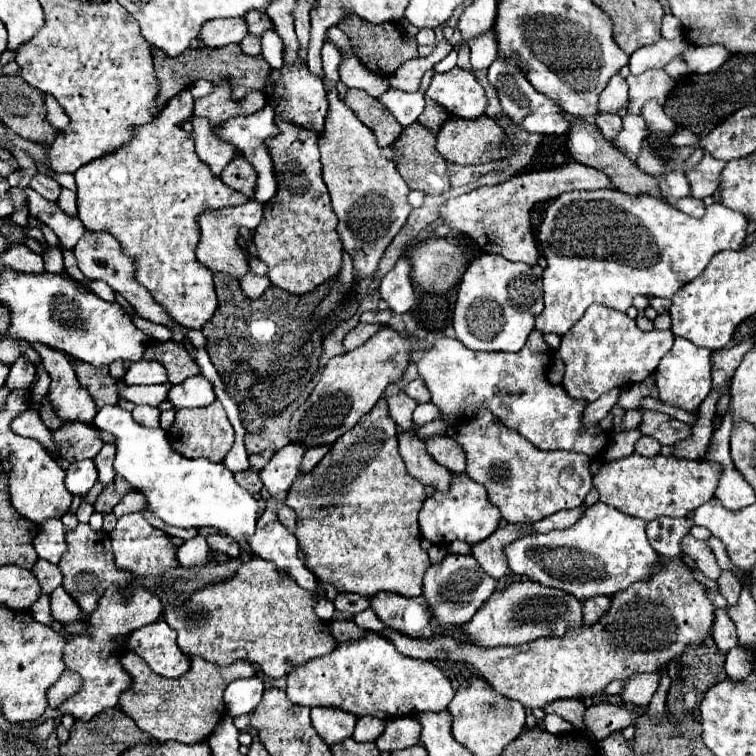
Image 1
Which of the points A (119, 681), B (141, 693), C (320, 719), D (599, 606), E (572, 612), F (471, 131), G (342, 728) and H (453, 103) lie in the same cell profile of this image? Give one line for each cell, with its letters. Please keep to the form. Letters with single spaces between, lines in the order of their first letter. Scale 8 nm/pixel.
A
B
C G
D
E
F
H

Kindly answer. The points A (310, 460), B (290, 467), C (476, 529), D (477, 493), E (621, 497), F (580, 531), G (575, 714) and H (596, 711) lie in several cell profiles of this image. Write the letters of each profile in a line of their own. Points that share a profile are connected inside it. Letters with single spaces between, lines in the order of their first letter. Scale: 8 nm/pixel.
A
B
C D
E
F
G
H

